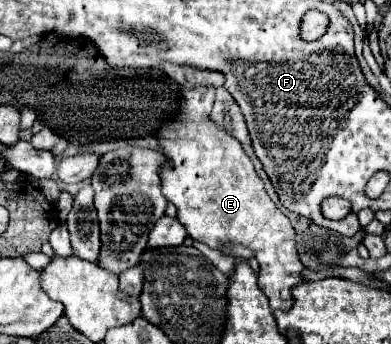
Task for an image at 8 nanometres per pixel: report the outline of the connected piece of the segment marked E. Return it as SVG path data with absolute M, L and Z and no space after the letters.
M191 88L181 90L181 94L185 100L177 120L159 130L161 152L169 158L169 164L161 170L163 196L177 206L177 216L193 240L213 250L223 250L231 244L253 250L259 262L259 288L269 298L271 310L293 308L291 288L305 280L305 266L299 260L289 218L269 198L239 140L209 120L215 88Z

